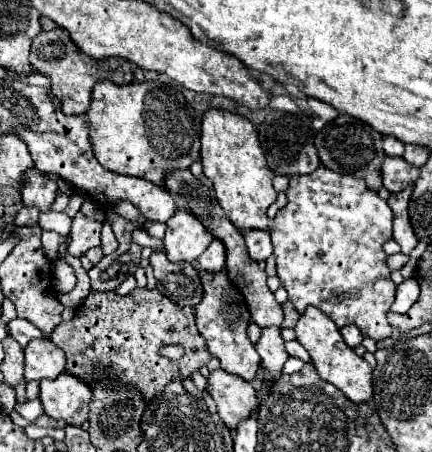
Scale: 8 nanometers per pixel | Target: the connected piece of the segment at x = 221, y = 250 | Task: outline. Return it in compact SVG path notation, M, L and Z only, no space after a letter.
M212 238L210 246L202 252L202 256L198 258L198 268L200 270L222 270L224 268L224 260L226 260L226 248L218 238Z

